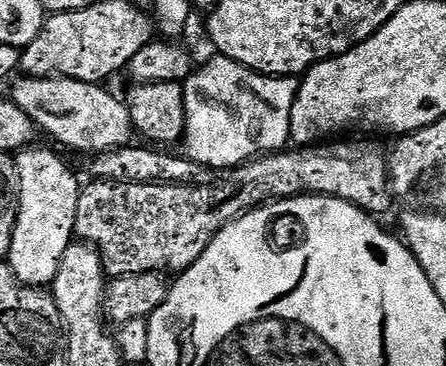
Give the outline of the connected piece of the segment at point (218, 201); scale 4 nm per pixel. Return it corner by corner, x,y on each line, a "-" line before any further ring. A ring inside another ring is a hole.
346,137
341,141
322,141
317,145
294,149
298,151
283,149
273,153
262,153
240,167
229,168
225,172
226,179
213,185
115,183
112,179
94,179
87,187
85,184
79,190
74,234
81,242
98,252
102,259
102,270
107,276
117,277
149,271
159,273
187,271
198,260
200,253
208,249
208,245
214,240
216,233
220,233
220,229
227,227
239,215
275,199
290,199
293,195
327,195
348,201
370,215
382,217
389,209
390,203
392,204
388,151
370,139
373,138

